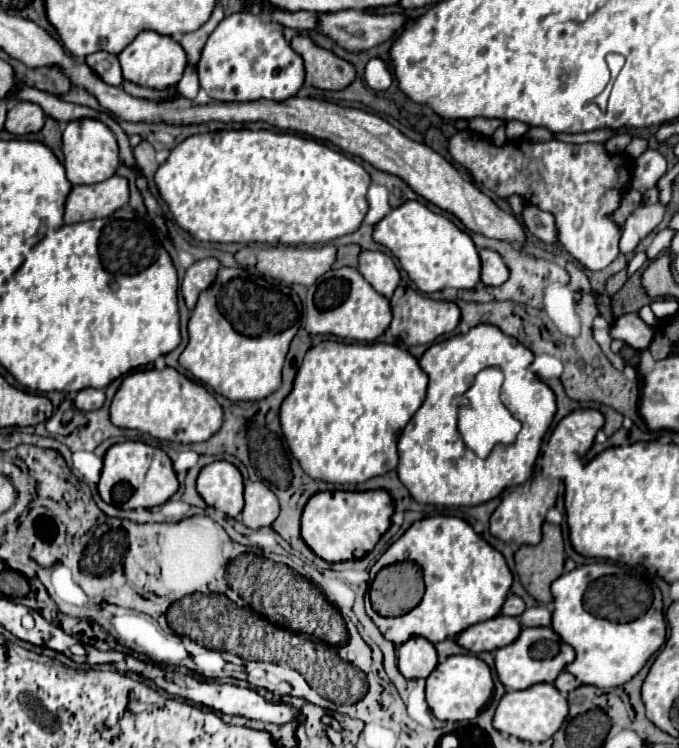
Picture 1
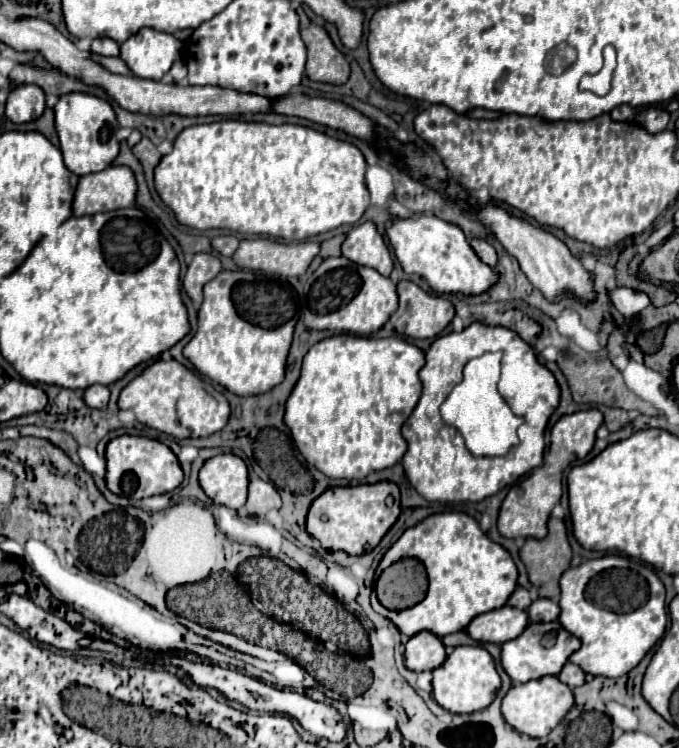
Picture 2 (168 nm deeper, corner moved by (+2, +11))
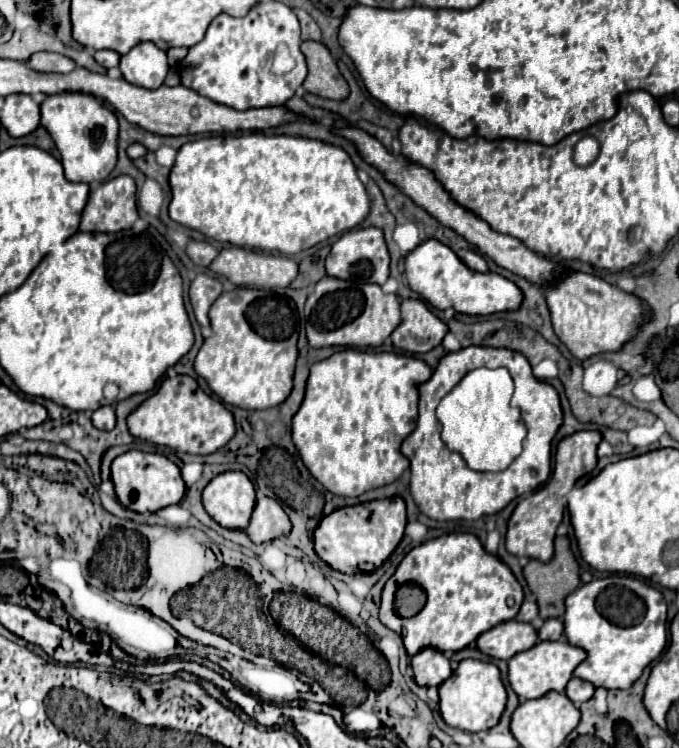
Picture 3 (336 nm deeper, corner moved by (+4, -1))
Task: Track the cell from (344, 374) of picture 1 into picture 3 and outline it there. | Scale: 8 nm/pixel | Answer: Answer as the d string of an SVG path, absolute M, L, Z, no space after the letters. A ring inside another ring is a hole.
M341 350L341 352L335 352L331 358L327 360L321 360L321 362L315 362L311 366L311 374L309 374L309 380L307 380L307 392L305 392L305 400L299 408L299 412L295 414L293 418L293 442L301 454L301 460L303 464L307 466L307 470L333 494L339 494L339 496L361 496L363 492L367 490L373 490L373 488L381 488L381 486L387 486L391 482L395 482L403 470L409 468L409 460L401 454L401 442L413 432L415 424L417 424L417 388L419 384L427 382L431 378L433 370L423 362L423 360L417 360L417 358L411 358L411 356L399 356L399 354L391 354L391 352L361 352L361 350Z

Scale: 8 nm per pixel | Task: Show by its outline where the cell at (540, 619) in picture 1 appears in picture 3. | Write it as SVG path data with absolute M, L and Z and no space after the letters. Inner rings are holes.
M547 620L539 630L539 640L559 640L559 638L563 638L563 622Z

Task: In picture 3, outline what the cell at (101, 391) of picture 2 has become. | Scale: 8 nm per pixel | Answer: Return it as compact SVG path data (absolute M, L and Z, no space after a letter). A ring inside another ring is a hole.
M101 406L91 414L91 420L95 428L99 430L113 430L115 428L115 408L113 406Z

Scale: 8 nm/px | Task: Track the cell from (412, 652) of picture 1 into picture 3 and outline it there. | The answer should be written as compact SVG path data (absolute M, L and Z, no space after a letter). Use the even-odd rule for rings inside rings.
M425 648L415 654L411 668L419 686L441 686L453 672L449 658L435 648Z

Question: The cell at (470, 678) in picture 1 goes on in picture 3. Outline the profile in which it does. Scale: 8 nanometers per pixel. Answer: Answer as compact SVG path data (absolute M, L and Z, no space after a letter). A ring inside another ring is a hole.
M463 660L457 670L439 686L439 706L443 720L463 732L481 732L493 728L507 704L507 692L501 682L501 672L491 662Z

